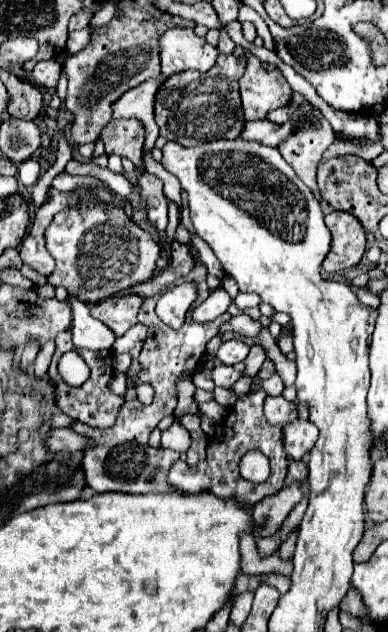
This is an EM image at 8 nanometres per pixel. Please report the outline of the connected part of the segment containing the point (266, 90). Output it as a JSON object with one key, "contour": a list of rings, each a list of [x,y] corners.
{"contour":[[[235,46],[235,56],[245,58],[245,74],[241,76],[241,100],[245,120],[265,120],[267,114],[291,100],[291,88],[279,68],[265,70],[251,52]]]}

